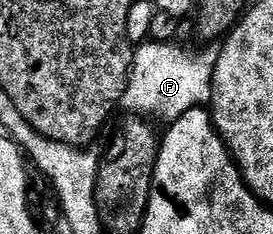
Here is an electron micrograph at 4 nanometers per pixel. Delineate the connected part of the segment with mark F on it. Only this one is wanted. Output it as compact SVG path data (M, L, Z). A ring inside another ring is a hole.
M176 43L149 44L135 50L132 77L128 81L123 108L128 108L132 115L152 115L164 120L164 123L171 123L188 110L207 106L212 100L217 50L204 49L201 53L195 53L192 49L179 49Z

